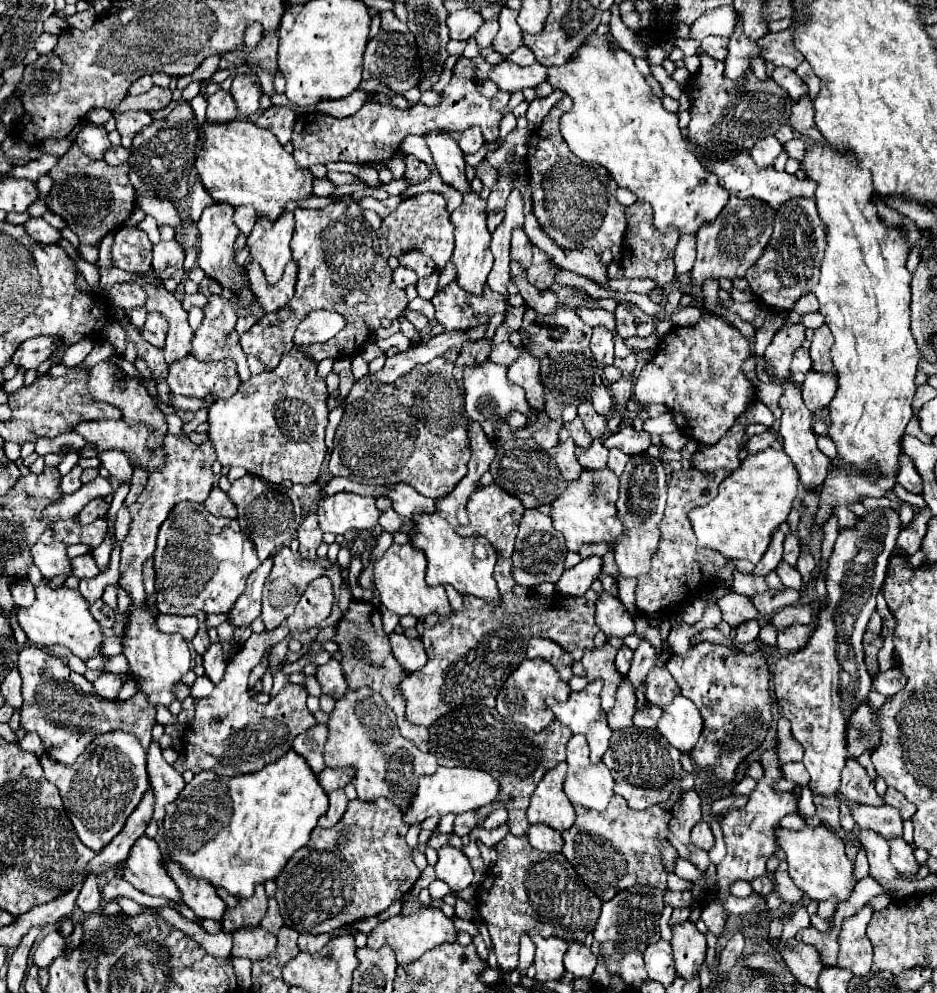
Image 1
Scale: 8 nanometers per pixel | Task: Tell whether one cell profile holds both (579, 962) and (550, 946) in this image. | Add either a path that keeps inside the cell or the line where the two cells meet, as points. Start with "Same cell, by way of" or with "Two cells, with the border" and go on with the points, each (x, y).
Two cells, with the border (566, 972), (564, 966), (564, 956), (565, 953), (568, 951), (569, 943)

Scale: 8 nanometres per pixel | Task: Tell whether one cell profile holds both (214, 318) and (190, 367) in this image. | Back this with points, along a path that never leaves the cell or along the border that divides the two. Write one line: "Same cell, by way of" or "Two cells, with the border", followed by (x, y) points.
Two cells, with the border (190, 356), (195, 357), (199, 361), (206, 362), (234, 361), (242, 381)

